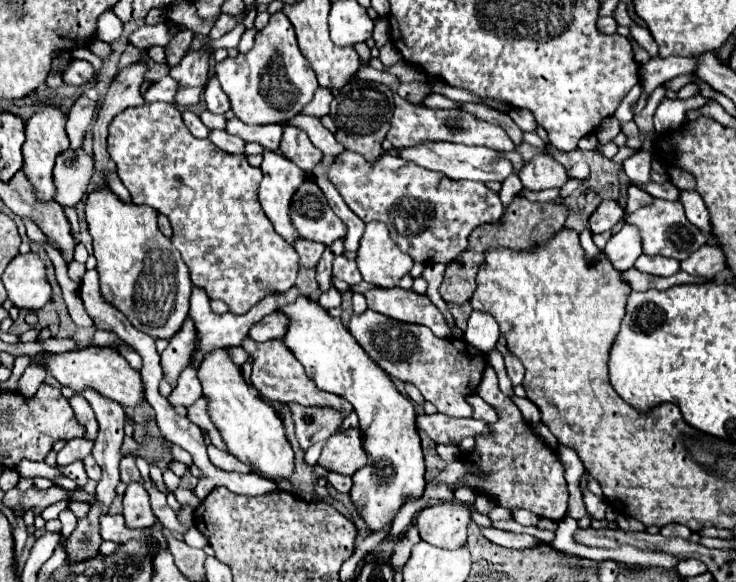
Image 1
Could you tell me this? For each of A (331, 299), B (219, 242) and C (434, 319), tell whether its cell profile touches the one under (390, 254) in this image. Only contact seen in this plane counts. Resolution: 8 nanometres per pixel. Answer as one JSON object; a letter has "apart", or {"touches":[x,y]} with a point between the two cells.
{"A":"apart","B":"apart","C":{"touches":[386,287]}}

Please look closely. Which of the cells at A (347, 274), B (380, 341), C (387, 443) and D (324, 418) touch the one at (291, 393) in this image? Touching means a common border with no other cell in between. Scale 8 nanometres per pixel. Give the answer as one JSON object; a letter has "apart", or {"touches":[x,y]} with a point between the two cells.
{"A":"apart","B":"apart","C":{"touches":[312,379]},"D":{"touches":[319,407]}}

